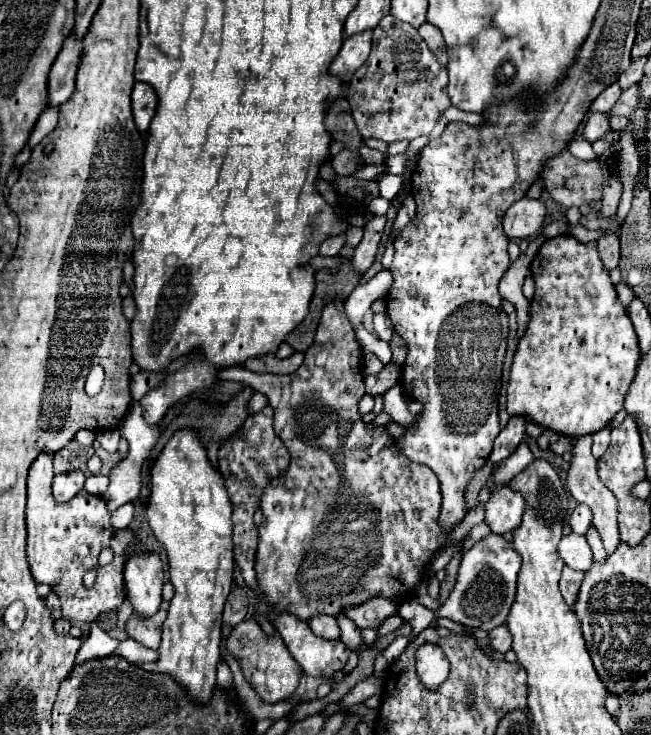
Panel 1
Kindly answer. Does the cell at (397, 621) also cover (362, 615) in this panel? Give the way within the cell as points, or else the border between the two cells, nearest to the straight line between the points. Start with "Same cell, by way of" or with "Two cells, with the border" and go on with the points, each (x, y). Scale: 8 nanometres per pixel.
Two cells, with the border (378, 630), (382, 626), (382, 623), (384, 623), (384, 621), (388, 619), (388, 617), (392, 617), (392, 615), (398, 614)

